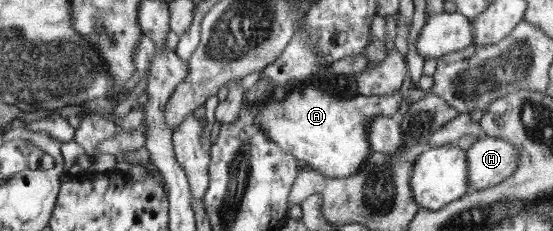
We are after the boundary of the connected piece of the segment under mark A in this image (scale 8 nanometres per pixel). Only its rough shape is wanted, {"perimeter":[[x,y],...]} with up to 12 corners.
{"perimeter":[[297,85],[255,108],[263,133],[327,178],[365,165],[368,125],[401,92]]}

